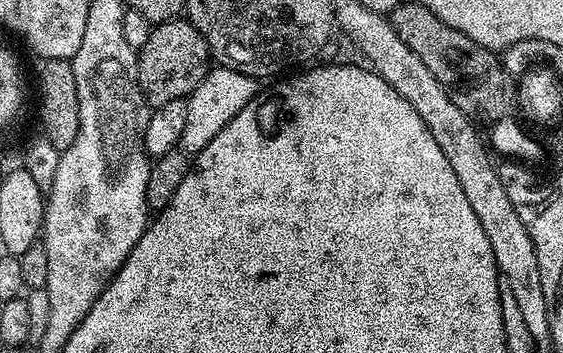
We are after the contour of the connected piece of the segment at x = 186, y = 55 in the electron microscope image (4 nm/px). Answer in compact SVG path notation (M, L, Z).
M174 19L154 24L149 31L147 43L137 55L137 82L150 106L171 103L171 99L188 98L199 87L211 68L209 44L199 35L188 19Z

